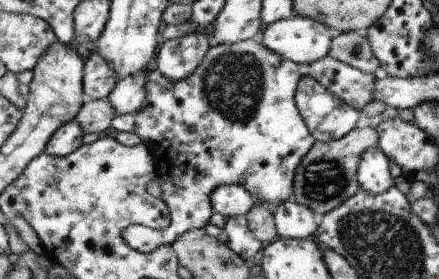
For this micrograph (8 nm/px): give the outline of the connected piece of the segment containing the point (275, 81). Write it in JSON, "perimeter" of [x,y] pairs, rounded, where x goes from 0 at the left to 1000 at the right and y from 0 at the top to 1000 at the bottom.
{"perimeter":[[[576,133],[528,161],[506,158],[476,172],[467,208],[458,219],[453,240],[449,240],[449,251],[415,290],[390,297],[376,272],[367,269],[367,258],[351,251],[337,272],[333,294],[333,358],[337,362],[333,384],[312,409],[267,412],[255,455],[262,459],[271,480],[282,473],[312,477],[321,491],[321,505],[335,520],[335,527],[349,527],[349,570],[353,573],[353,599],[358,606],[355,634],[369,688],[369,717],[376,720],[387,749],[387,810],[371,824],[358,824],[355,817],[333,814],[326,803],[305,803],[285,832],[282,857],[289,864],[289,875],[308,896],[335,910],[349,903],[367,878],[392,878],[412,842],[424,839],[426,828],[442,824],[444,817],[465,821],[478,799],[478,781],[487,763],[485,720],[481,720],[478,703],[506,663],[549,659],[551,670],[563,674],[574,692],[585,724],[595,717],[617,746],[663,713],[672,613],[677,609],[677,599],[681,599],[686,570],[704,548],[718,513],[715,491],[708,487],[706,462],[699,459],[686,405],[679,398],[677,330],[683,297],[690,283],[713,283],[722,301],[736,305],[749,330],[770,344],[786,373],[795,373],[797,384],[822,394],[825,384],[854,358],[850,330],[852,294],[859,287],[859,276],[861,269],[822,258],[815,244],[786,229],[781,219],[761,211],[759,201],[749,197],[736,204],[736,211],[727,211],[724,222],[708,229],[672,229],[667,219],[645,211],[631,186],[615,183],[613,172],[606,172],[604,158],[590,151],[588,136]]]}

